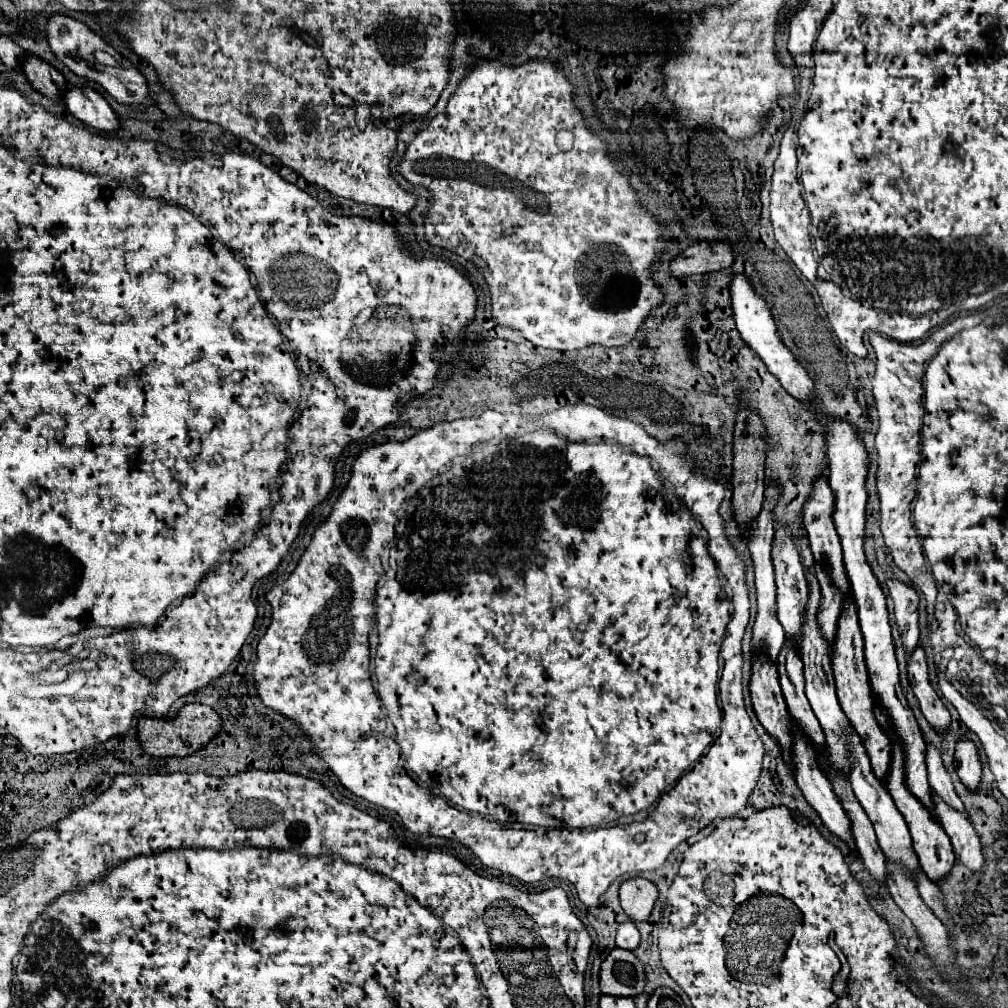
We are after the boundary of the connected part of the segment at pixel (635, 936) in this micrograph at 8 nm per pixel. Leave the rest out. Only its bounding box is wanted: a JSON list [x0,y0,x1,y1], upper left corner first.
[616,920,640,950]

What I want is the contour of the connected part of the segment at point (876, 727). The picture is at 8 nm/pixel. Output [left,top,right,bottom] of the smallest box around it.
[830,594,892,780]

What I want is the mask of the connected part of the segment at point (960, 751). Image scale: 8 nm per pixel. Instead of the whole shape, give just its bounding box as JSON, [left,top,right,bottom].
[954,738,982,788]

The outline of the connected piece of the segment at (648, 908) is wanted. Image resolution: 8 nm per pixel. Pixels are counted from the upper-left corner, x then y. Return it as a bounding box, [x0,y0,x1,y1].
[620,878,656,922]

